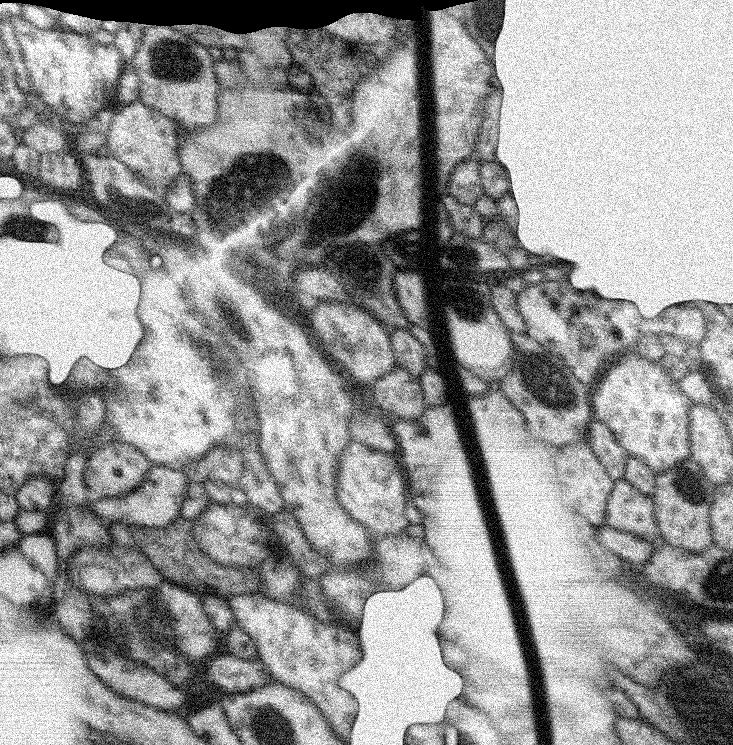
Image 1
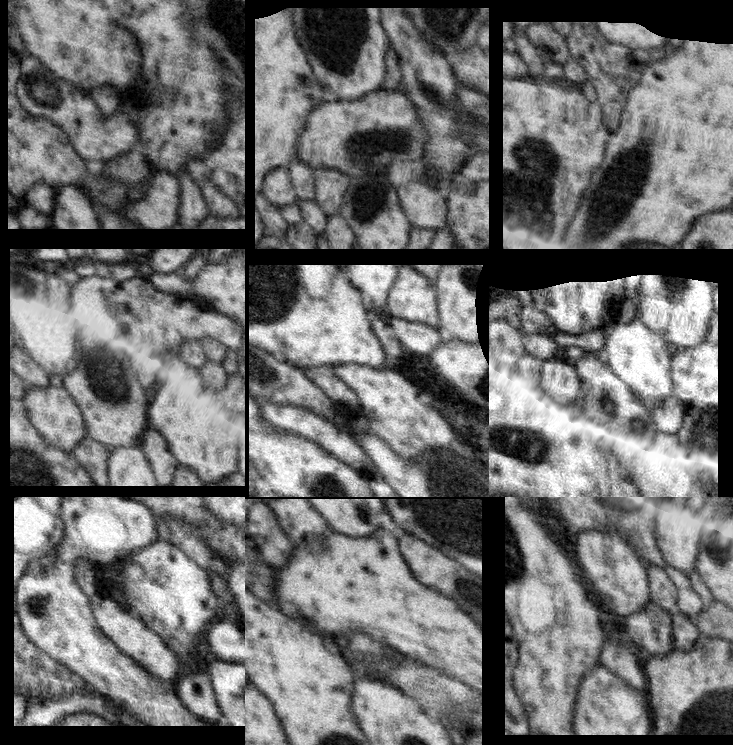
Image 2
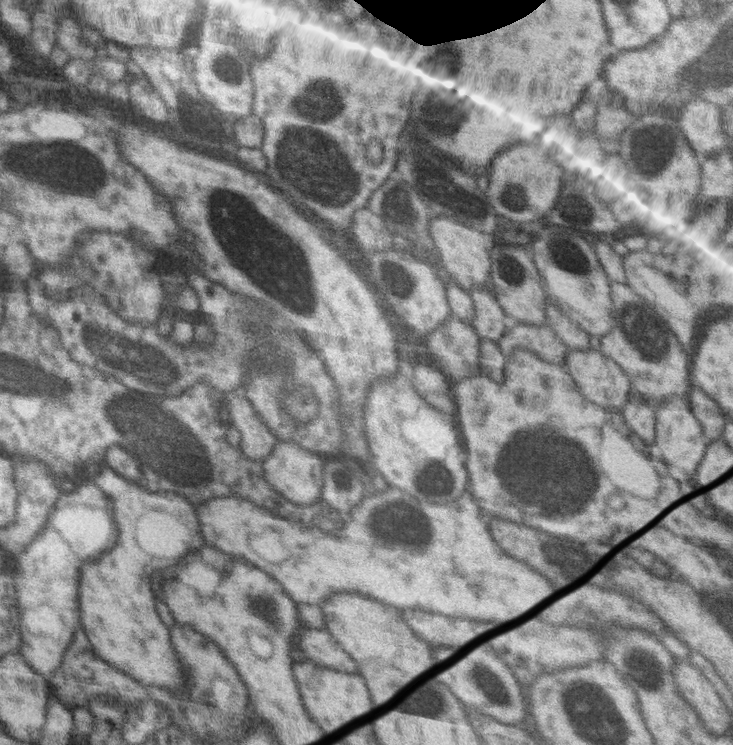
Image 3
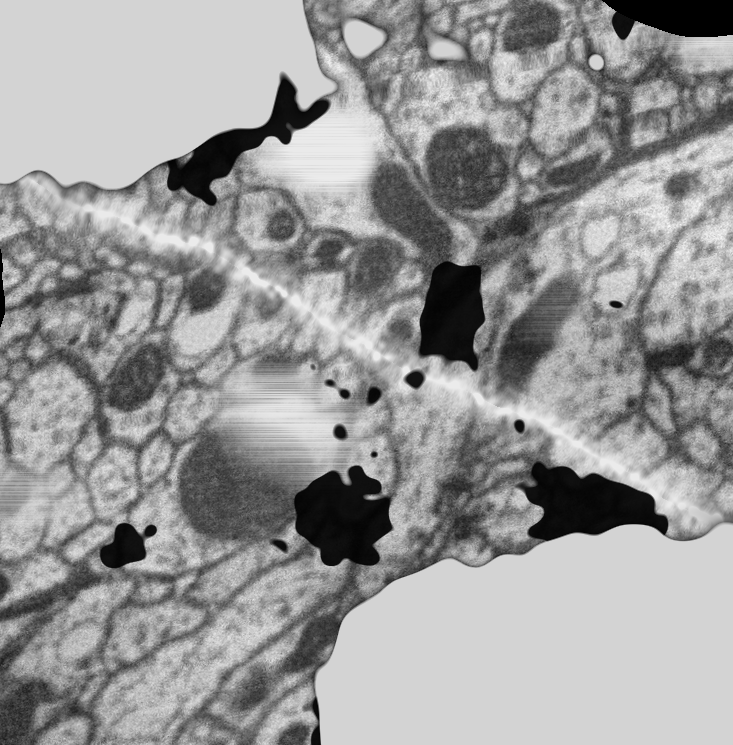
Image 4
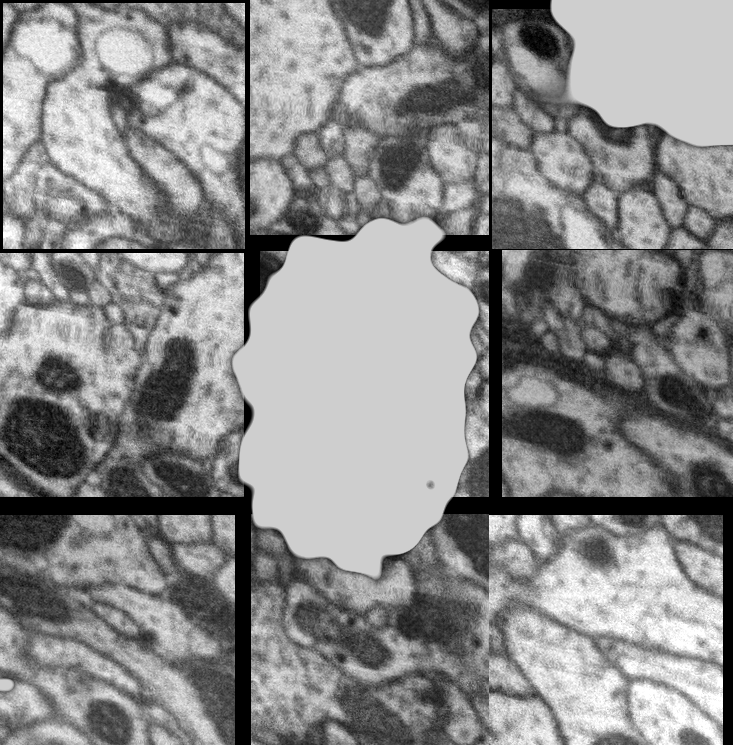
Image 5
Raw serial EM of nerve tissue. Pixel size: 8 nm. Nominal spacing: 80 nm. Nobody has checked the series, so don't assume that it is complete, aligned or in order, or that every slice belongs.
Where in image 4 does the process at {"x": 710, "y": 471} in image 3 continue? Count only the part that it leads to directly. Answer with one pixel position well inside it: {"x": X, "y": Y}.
{"x": 72, "y": 512}

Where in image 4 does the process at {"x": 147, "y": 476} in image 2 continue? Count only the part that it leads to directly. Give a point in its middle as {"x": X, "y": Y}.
{"x": 112, "y": 481}

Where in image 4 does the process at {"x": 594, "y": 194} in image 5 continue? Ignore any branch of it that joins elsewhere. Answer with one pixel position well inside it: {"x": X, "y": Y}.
{"x": 154, "y": 457}

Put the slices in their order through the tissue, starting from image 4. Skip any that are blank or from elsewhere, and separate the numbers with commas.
4, 1, 2, 5, 3

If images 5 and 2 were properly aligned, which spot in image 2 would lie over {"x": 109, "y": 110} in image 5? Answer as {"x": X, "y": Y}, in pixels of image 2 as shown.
{"x": 83, "y": 587}

